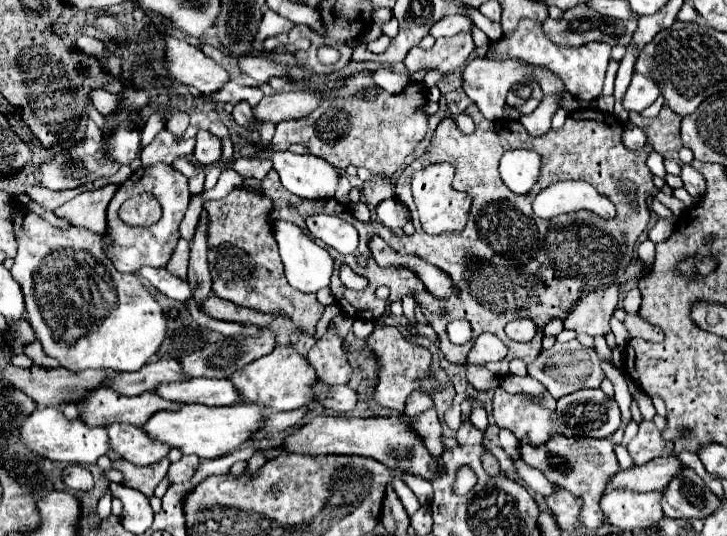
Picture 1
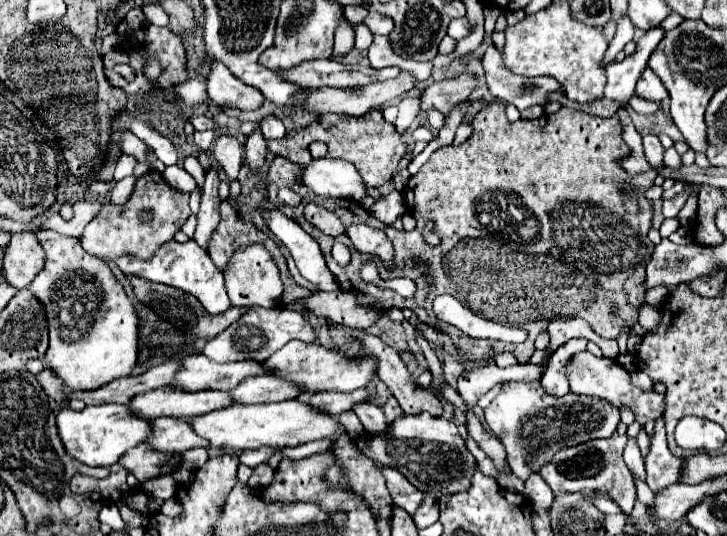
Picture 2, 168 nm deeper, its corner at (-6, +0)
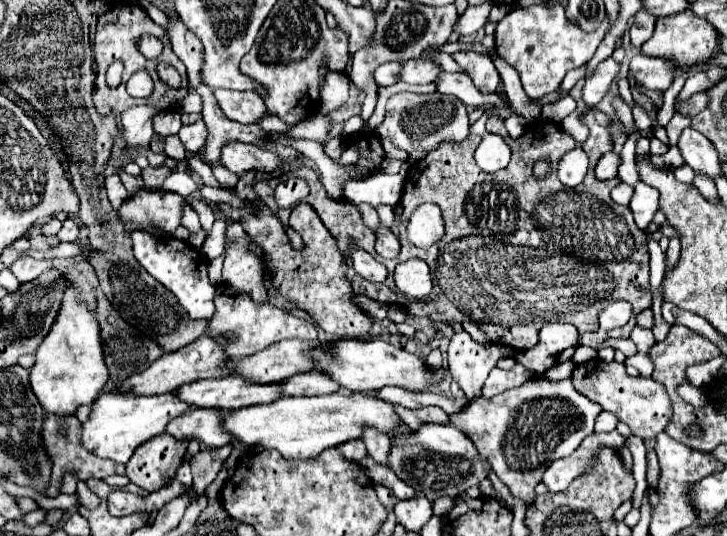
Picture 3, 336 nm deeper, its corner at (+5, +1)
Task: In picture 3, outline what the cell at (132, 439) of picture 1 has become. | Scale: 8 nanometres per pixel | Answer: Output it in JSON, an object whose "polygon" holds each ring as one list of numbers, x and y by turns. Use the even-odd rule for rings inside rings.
{"polygon":[[194,408,186,412,180,418,174,418,166,432,174,438,186,438,186,440,200,440,204,446,218,448,224,444,230,444,232,438,224,434,224,428,220,426,224,418,224,410,216,408]]}

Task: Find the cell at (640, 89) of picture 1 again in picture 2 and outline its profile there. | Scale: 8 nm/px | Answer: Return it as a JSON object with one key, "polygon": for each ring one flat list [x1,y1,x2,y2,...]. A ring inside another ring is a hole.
{"polygon":[[647,67,645,71,643,71,643,75,641,75,641,79,637,81,637,97,641,97,641,99,647,99,647,101,663,101,663,99,667,99,669,95,667,95,667,89,663,87,663,83,661,83,661,79]]}

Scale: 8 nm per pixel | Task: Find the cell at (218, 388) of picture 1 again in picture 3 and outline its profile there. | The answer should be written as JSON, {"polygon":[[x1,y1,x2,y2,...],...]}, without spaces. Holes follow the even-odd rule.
{"polygon":[[320,370,296,374,282,382,282,394,284,396,322,396,322,394,334,394,340,390,338,382,332,382,328,374,320,374]]}

